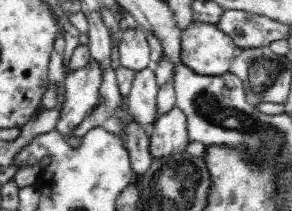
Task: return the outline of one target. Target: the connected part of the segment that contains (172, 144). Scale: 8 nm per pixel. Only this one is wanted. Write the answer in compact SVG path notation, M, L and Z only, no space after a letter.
M175 106L150 129L151 154L154 158L183 152L191 142L186 114Z

